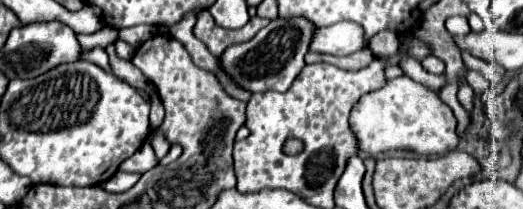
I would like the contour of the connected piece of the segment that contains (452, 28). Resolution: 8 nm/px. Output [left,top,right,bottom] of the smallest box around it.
[446,17,470,35]

